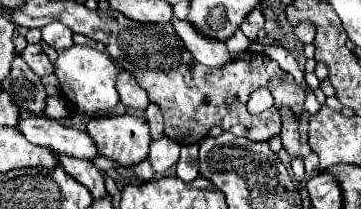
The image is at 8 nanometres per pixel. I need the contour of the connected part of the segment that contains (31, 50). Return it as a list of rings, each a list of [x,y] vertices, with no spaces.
[[[39,43],[27,45],[27,47],[21,51],[21,59],[23,59],[39,77],[53,73],[53,65],[51,65],[51,61],[47,59],[47,55],[43,53],[43,49],[41,49]]]

